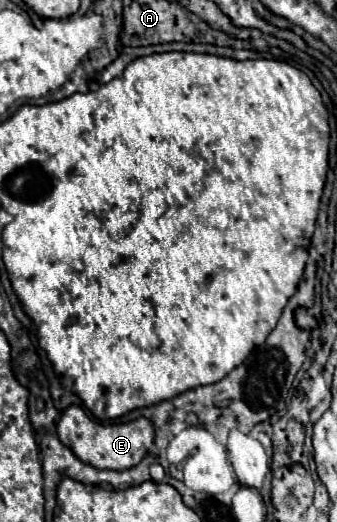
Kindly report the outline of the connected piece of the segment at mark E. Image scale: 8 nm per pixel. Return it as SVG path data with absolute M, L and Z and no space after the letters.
M71 405L61 413L61 419L57 423L57 435L63 445L67 445L83 463L89 463L97 469L113 469L113 471L125 471L135 467L149 451L155 429L147 417L139 417L129 423L99 423L91 419L79 405Z

